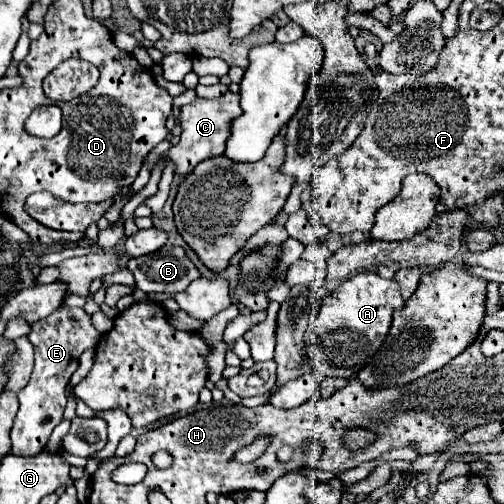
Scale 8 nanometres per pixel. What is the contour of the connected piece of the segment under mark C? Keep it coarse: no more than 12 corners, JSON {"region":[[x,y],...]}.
{"region":[[240,93],[182,107],[180,143],[170,147],[178,175],[226,149],[242,115]]}

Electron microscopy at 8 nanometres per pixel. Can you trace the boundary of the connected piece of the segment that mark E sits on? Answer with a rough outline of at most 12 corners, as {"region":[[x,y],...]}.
{"region":[[82,307],[32,323],[12,453],[36,455],[62,421],[70,375],[100,333]]}

